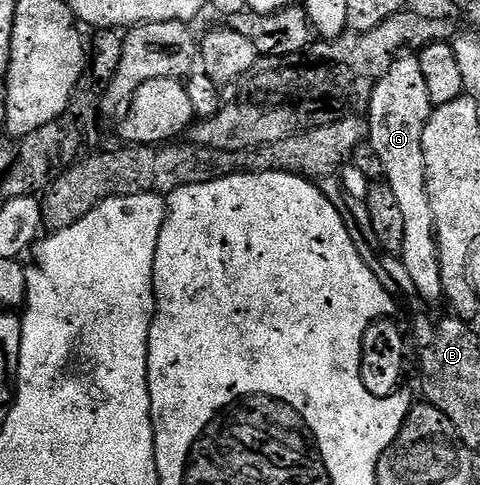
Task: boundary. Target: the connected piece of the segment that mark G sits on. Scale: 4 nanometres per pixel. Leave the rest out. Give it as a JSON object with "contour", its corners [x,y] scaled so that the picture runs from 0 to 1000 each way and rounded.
{"contour":[[[838,111],[815,128],[815,144],[790,161],[773,194],[765,233],[765,295],[779,305],[798,334],[802,353],[798,371],[823,400],[833,439],[842,452],[840,507],[831,536],[844,551],[844,569],[860,584],[860,594],[885,619],[913,619],[923,612],[923,573],[915,565],[915,515],[910,513],[910,476],[906,449],[898,441],[898,408],[890,400],[890,334],[881,326],[881,268],[906,216],[890,194],[890,169],[881,169],[881,136],[873,136],[869,115]]]}

